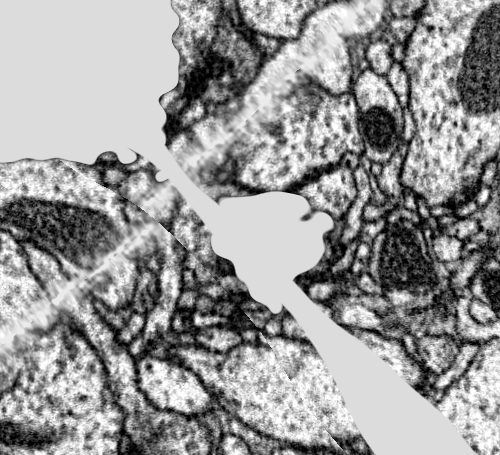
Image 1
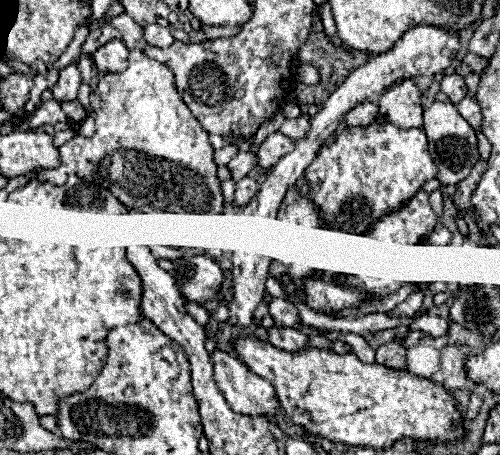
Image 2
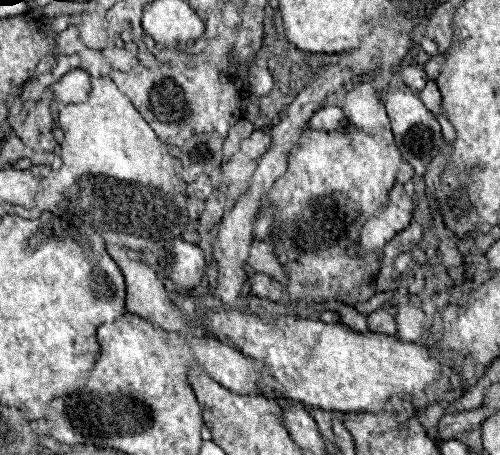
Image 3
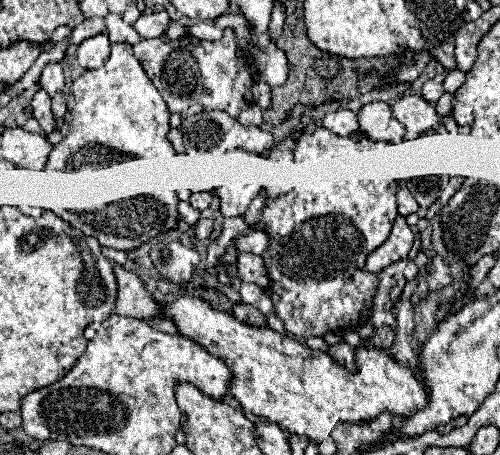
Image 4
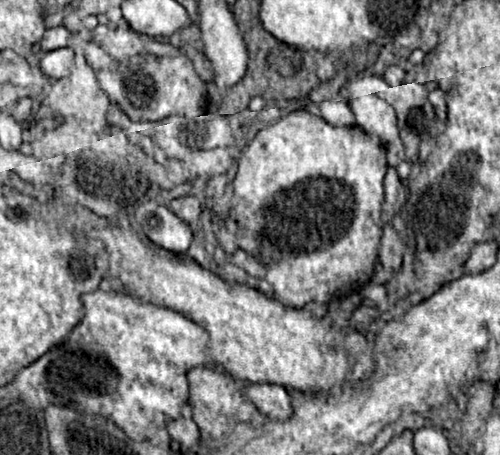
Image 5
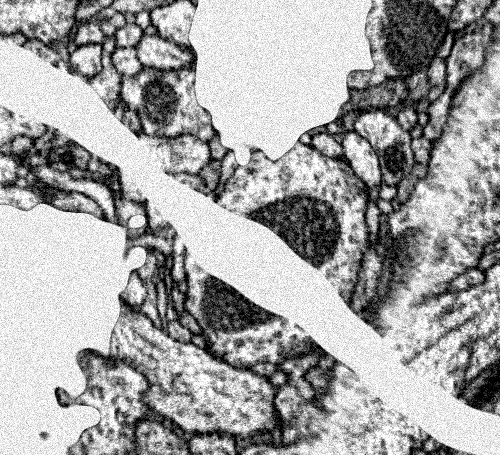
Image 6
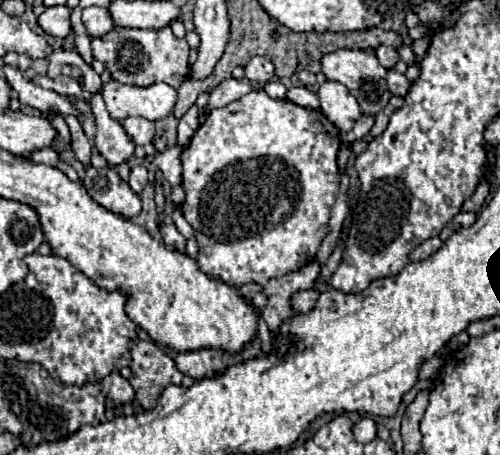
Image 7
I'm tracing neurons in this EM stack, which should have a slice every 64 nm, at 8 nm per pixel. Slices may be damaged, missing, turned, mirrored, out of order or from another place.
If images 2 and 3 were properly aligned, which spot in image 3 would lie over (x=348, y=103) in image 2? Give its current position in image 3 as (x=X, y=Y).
(x=310, y=108)

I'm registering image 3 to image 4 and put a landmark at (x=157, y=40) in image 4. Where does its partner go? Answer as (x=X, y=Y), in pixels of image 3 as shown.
(x=139, y=75)

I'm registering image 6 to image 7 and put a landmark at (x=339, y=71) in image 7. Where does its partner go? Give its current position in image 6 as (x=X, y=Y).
(x=365, y=131)

